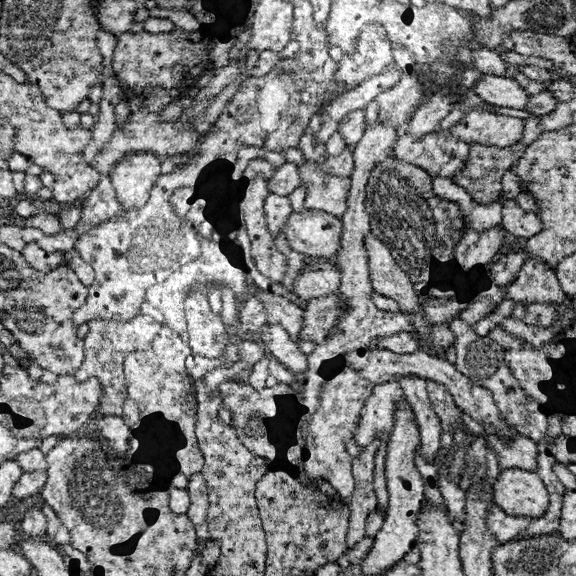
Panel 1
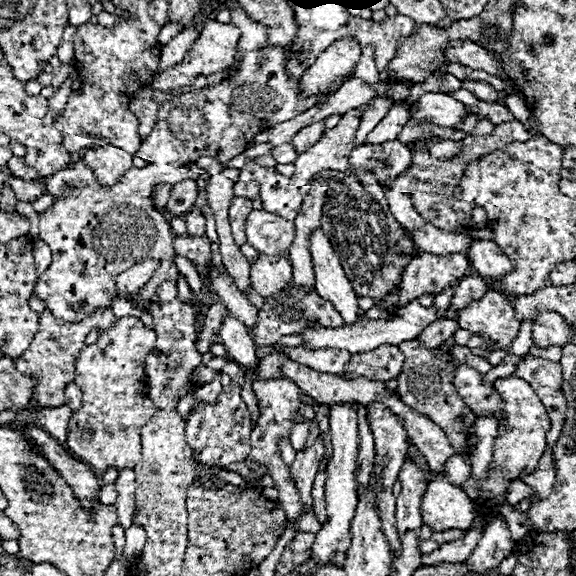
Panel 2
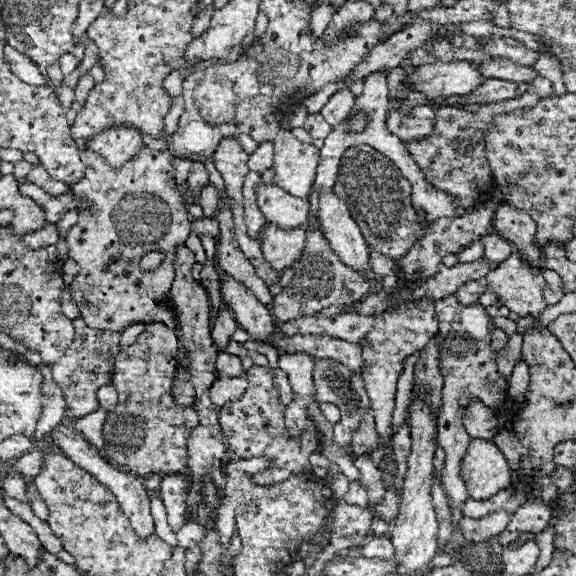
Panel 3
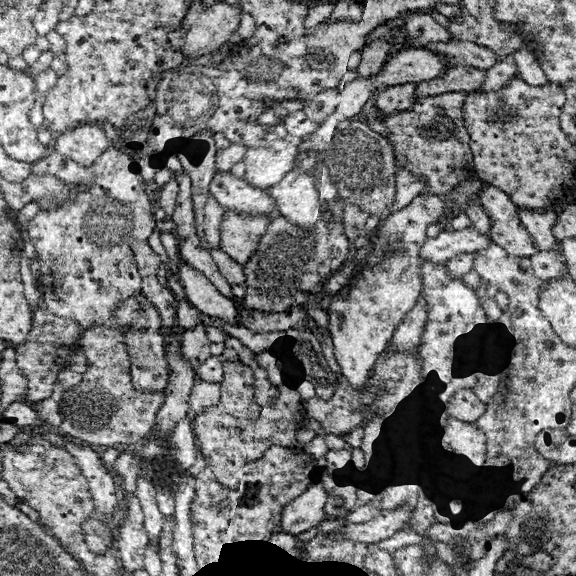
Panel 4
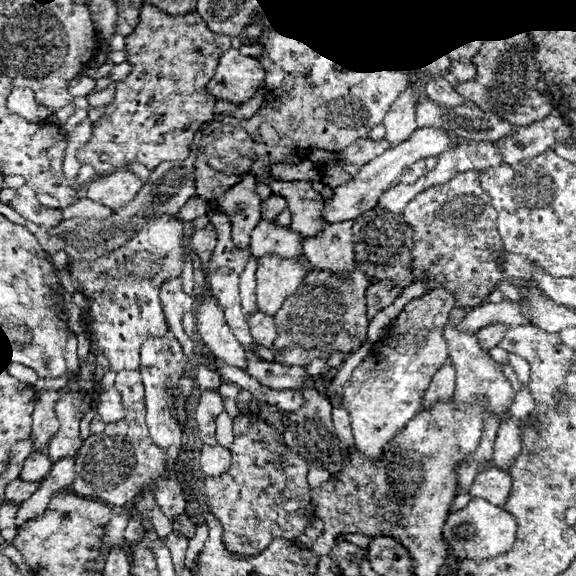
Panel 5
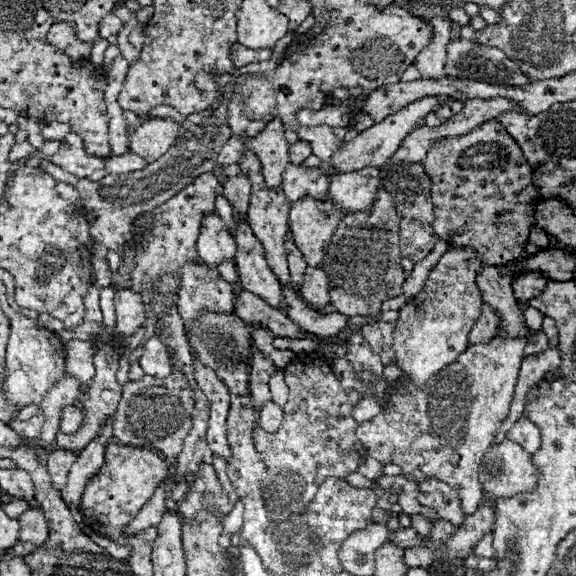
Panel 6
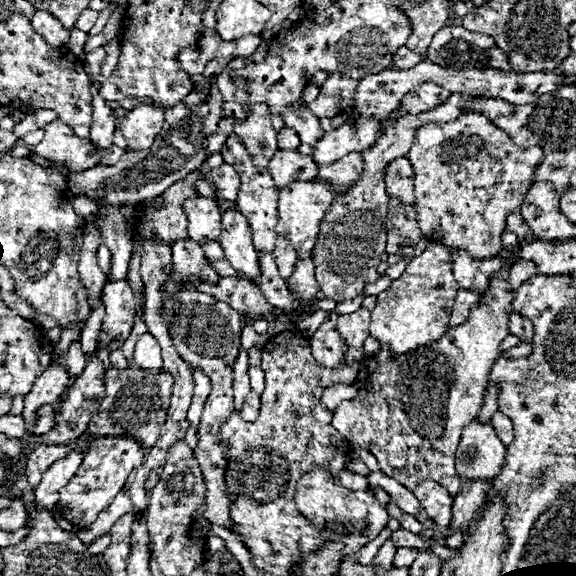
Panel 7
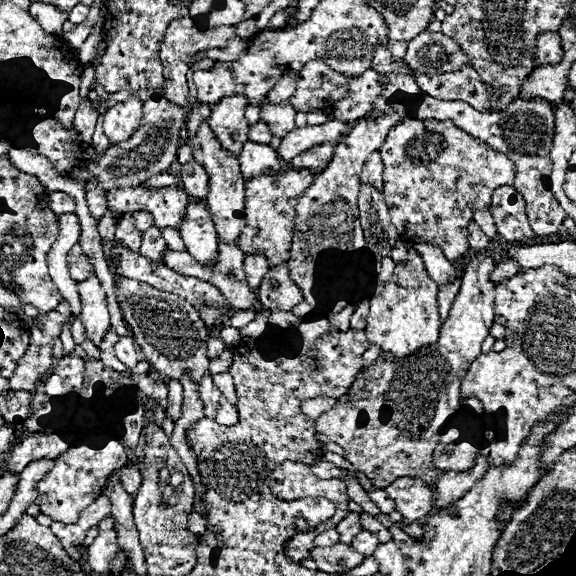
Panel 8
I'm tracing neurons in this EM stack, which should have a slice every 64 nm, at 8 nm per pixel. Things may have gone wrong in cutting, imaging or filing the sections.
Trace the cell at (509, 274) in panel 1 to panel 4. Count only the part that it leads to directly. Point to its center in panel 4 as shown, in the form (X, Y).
(481, 221)

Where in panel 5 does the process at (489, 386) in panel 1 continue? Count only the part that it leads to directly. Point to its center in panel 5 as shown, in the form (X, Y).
(478, 377)

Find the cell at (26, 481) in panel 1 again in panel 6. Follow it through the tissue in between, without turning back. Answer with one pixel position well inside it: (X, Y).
(100, 400)

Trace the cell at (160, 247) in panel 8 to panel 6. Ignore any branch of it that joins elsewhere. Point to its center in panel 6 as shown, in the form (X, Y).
(202, 290)

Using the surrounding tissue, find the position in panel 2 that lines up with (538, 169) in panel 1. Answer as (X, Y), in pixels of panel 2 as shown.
(484, 196)

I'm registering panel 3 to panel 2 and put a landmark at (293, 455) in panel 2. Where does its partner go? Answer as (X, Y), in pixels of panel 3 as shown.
(331, 431)

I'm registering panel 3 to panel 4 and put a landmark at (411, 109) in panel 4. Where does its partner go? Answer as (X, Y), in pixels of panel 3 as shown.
(424, 129)

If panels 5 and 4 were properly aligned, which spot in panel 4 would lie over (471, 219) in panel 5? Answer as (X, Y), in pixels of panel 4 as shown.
(443, 139)

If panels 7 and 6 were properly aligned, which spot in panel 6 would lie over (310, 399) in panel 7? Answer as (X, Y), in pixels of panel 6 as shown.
(334, 414)

